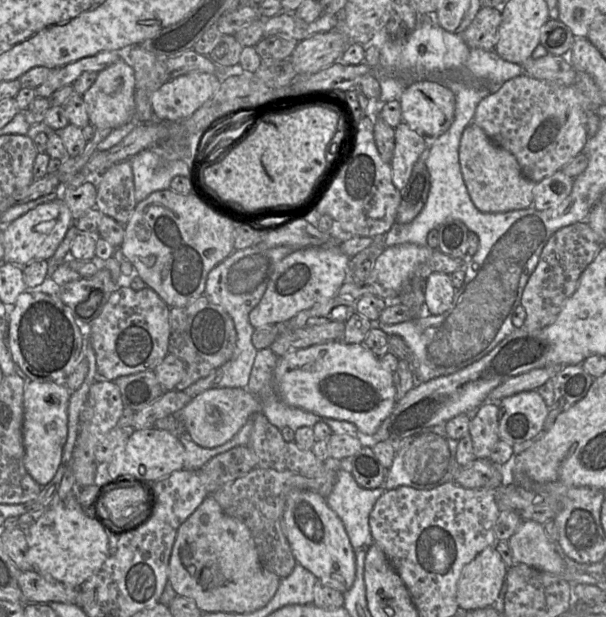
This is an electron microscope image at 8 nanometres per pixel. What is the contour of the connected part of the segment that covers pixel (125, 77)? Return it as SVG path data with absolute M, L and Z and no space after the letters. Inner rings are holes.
M122 58L97 73L92 86L82 95L90 124L116 129L135 118L135 73Z

